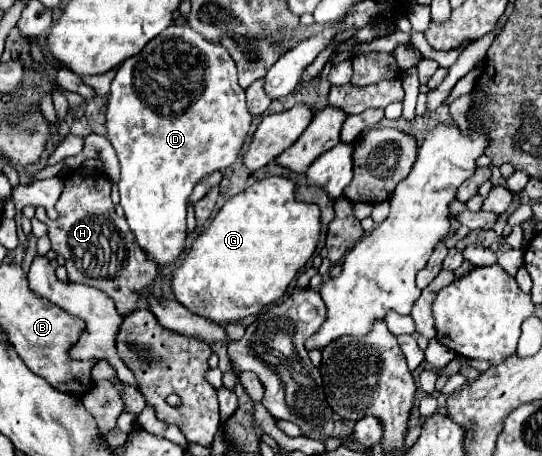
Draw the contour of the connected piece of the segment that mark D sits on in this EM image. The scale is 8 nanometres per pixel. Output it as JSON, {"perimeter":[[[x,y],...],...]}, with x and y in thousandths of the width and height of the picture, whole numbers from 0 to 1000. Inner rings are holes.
{"perimeter":[[[314,55],[303,72],[295,72],[288,86],[280,86],[255,121],[232,129],[221,147],[218,160],[207,178],[207,200],[203,200],[203,217],[199,217],[199,248],[196,248],[196,305],[207,314],[214,344],[221,353],[221,397],[218,397],[218,419],[221,419],[221,450],[229,458],[232,485],[244,502],[244,511],[251,515],[255,537],[262,542],[262,550],[273,559],[273,568],[280,568],[292,590],[303,590],[310,581],[317,581],[343,546],[343,450],[347,450],[347,432],[358,414],[358,406],[365,397],[373,397],[384,379],[395,375],[413,375],[421,371],[443,340],[454,296],[461,287],[461,270],[465,270],[465,252],[454,239],[454,221],[450,221],[450,195],[439,186],[439,164],[435,164],[435,143],[428,134],[428,125],[421,125],[421,112],[402,99],[402,94],[387,94],[380,90],[369,72],[362,72],[358,64],[343,59],[343,55]]]}

